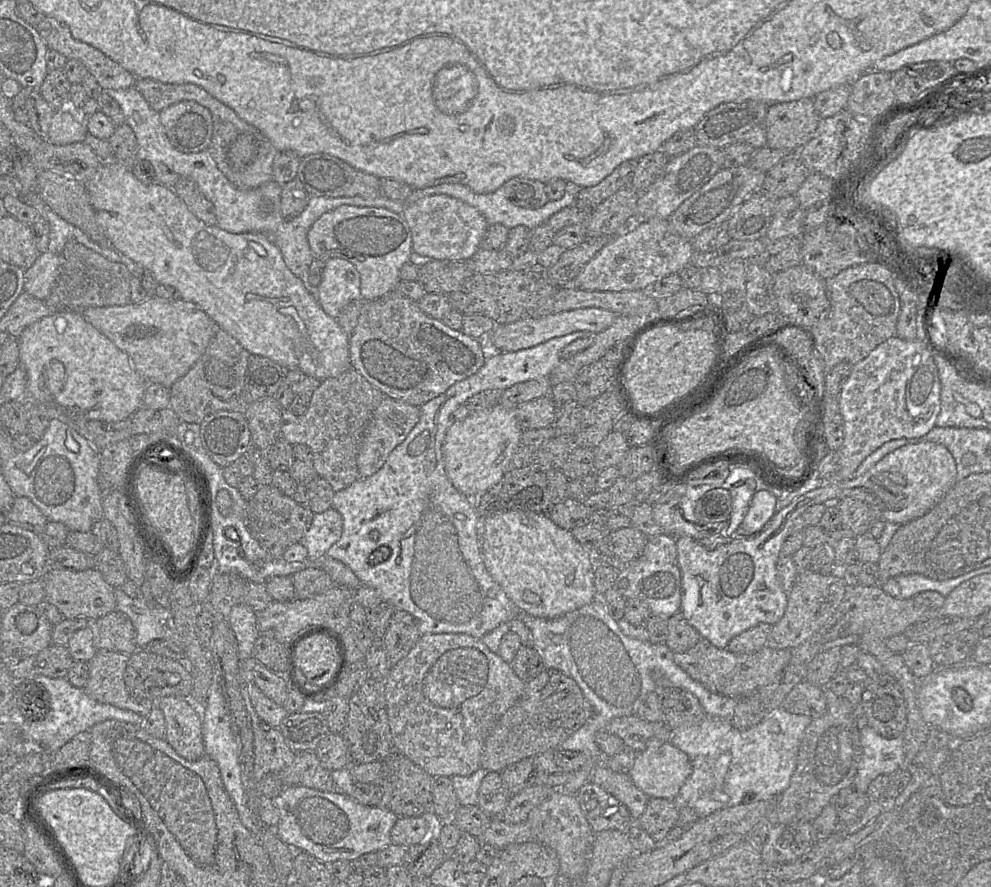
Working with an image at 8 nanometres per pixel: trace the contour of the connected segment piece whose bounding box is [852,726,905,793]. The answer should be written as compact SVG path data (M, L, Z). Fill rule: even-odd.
M868 726L860 729L859 732L862 753L852 786L865 793L869 783L877 776L882 774L890 775L905 767L904 741L902 737L886 739Z

